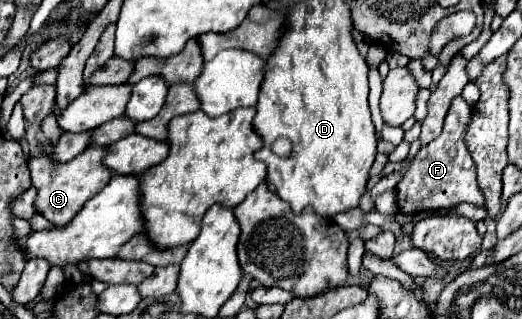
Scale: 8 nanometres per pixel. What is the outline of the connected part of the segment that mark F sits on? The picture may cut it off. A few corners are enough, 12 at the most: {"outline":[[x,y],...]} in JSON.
{"outline":[[453,98],[443,132],[395,186],[401,214],[485,208],[465,144],[471,106]]}

